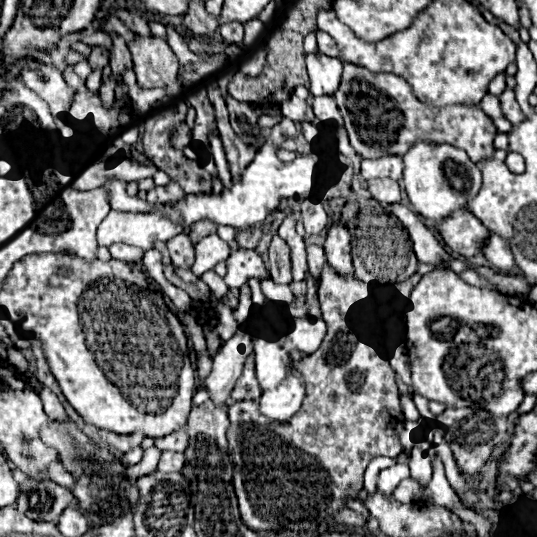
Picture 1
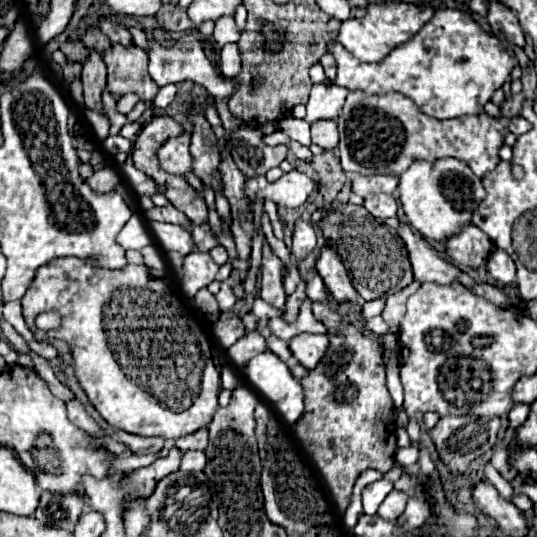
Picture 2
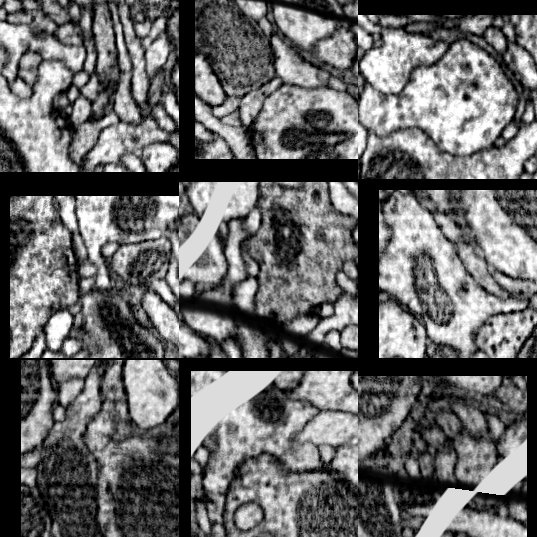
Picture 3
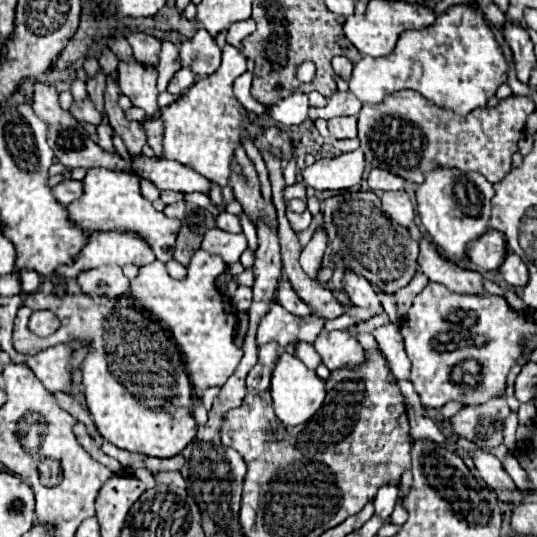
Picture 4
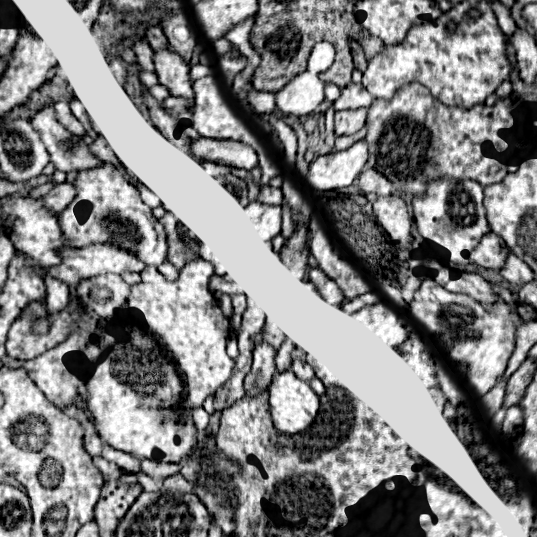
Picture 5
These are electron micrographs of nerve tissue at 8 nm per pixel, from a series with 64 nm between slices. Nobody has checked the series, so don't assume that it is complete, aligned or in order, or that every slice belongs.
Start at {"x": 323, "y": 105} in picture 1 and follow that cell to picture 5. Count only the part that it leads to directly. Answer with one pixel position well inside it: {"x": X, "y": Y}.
{"x": 349, "y": 122}

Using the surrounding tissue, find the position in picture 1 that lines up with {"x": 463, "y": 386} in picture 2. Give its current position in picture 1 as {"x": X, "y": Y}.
{"x": 469, "y": 376}

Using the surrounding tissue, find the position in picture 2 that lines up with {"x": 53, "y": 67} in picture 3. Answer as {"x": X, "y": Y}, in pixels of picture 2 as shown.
{"x": 194, "y": 264}

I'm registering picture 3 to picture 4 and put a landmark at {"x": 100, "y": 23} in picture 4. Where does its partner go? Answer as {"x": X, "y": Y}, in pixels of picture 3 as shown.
{"x": 432, "y": 405}

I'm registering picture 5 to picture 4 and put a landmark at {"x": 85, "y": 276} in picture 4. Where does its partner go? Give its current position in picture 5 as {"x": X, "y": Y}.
{"x": 84, "y": 279}

